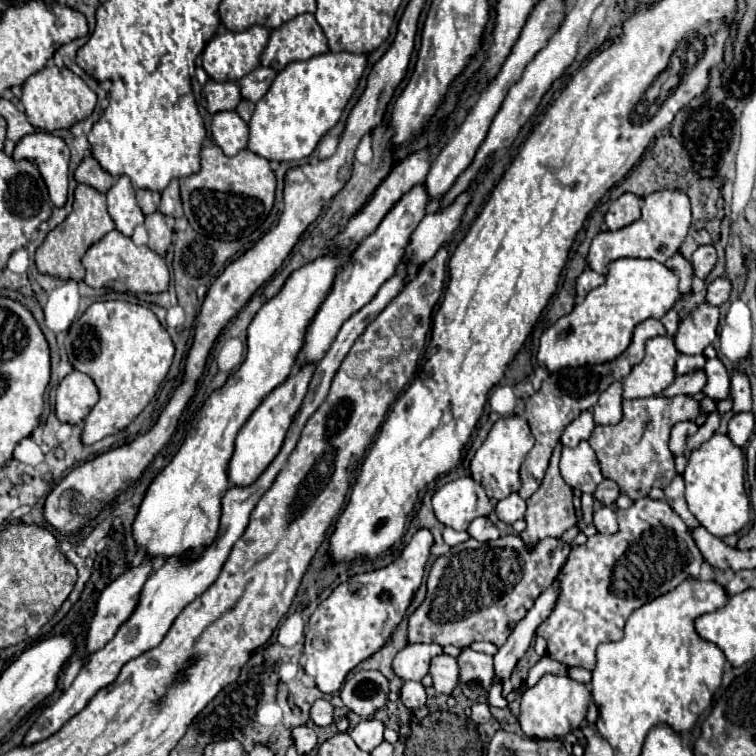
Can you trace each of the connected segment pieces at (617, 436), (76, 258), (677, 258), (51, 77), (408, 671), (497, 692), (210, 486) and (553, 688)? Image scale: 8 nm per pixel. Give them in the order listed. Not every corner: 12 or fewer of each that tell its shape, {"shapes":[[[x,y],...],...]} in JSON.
{"shapes":[[[692,396],[624,400],[616,426],[590,446],[604,478],[632,500],[674,476],[676,422],[696,420]],[[78,184],[74,208],[36,250],[38,272],[80,282],[84,252],[114,220]],[[680,252],[666,266],[680,278],[682,294],[692,290],[692,264]],[[48,64],[20,102],[46,132],[88,118],[96,94],[72,70]],[[408,644],[394,658],[402,680],[422,680],[438,644]],[[493,683],[488,693],[491,706],[505,708],[502,683]],[[398,162],[328,254],[294,270],[248,326],[134,520],[148,556],[216,538],[238,430],[290,376],[336,272],[412,186]],[[570,676],[526,688],[520,726],[552,740],[576,730],[592,696]]]}

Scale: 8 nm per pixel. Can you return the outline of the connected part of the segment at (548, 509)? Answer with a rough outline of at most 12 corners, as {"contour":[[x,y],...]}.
{"contour":[[558,442],[540,488],[526,500],[526,530],[534,548],[576,524],[572,488],[558,470]]}

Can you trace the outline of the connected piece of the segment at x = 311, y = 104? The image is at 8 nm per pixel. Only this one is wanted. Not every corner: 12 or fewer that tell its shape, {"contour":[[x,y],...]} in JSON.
{"contour":[[366,54],[290,62],[256,102],[248,150],[300,160],[340,120]]}

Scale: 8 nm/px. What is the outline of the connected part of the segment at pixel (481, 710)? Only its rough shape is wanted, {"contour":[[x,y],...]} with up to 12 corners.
{"contour":[[488,704],[472,706],[472,720],[484,724],[492,718]]}

